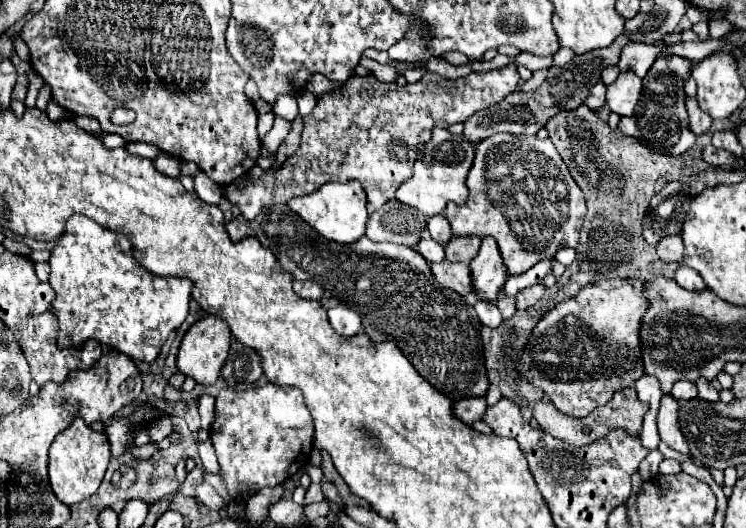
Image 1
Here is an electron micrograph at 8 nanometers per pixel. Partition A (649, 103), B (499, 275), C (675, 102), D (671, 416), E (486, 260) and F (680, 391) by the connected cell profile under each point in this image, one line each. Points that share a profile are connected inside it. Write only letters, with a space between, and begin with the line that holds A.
A C
B E
D
F

